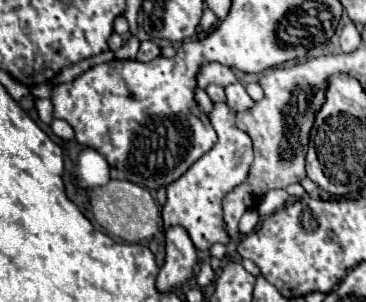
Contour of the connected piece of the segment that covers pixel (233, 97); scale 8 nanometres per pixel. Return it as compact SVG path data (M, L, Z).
M233 83L233 85L227 85L225 87L225 93L227 93L227 105L229 109L233 109L235 113L239 111L247 111L255 105L255 101L247 95L245 87L241 83Z

